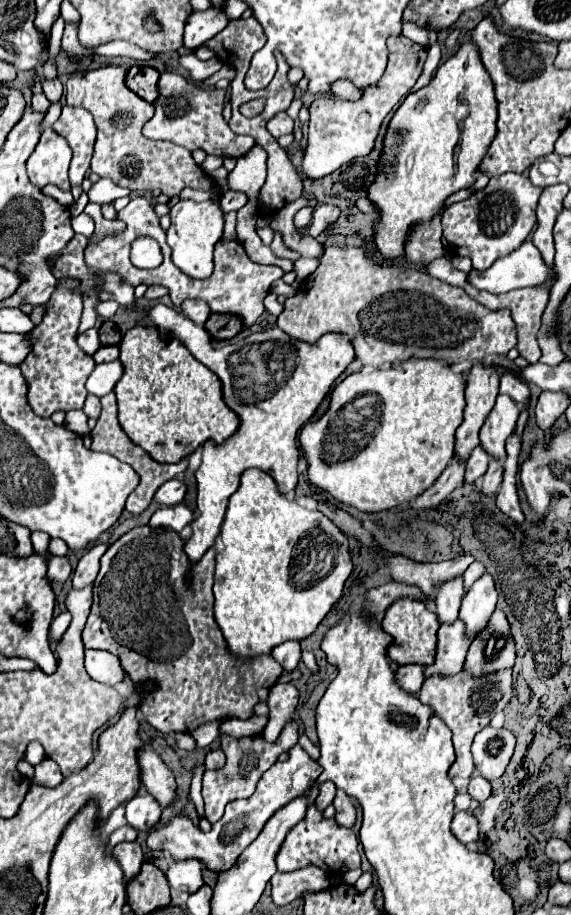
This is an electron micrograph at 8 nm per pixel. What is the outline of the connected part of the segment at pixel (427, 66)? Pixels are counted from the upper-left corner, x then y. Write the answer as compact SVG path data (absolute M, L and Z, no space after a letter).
M435 42L427 52L427 59L423 66L423 71L420 77L418 78L414 87L410 90L410 93L414 93L425 87L429 84L432 79L434 72L436 71L437 67L439 66L440 59L441 59L441 52L442 48L438 42Z

